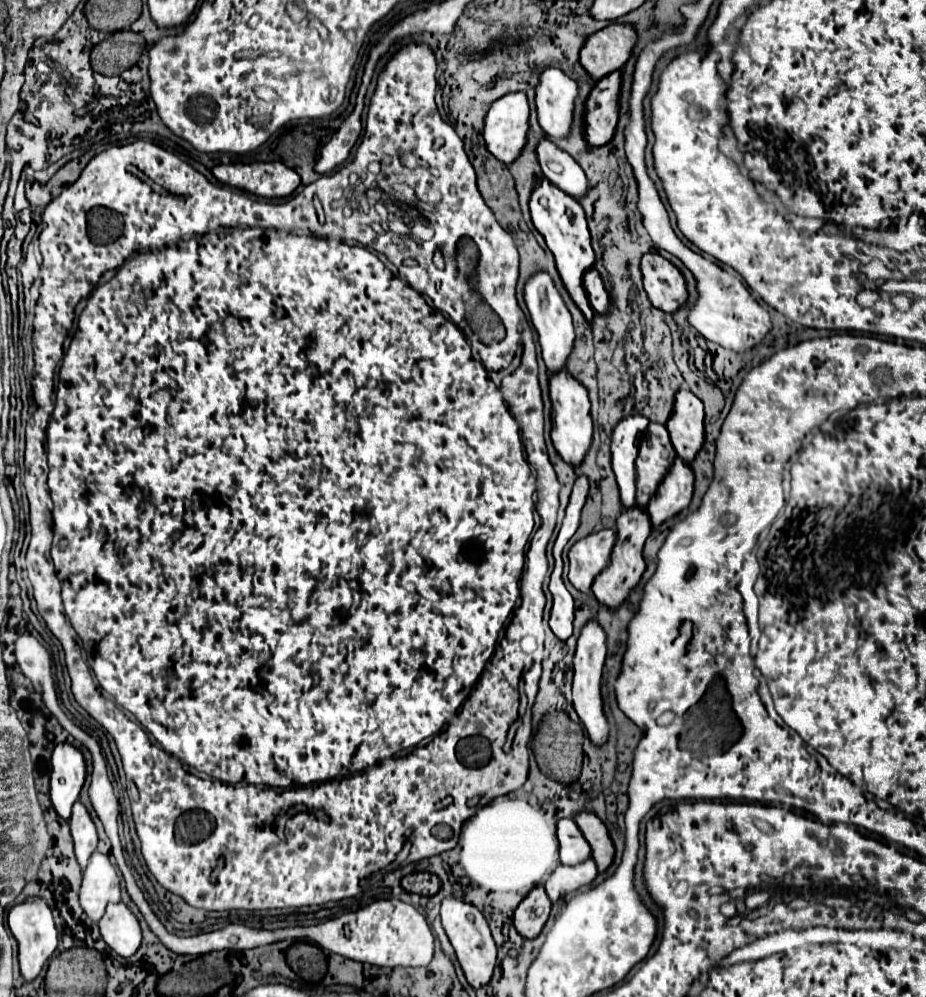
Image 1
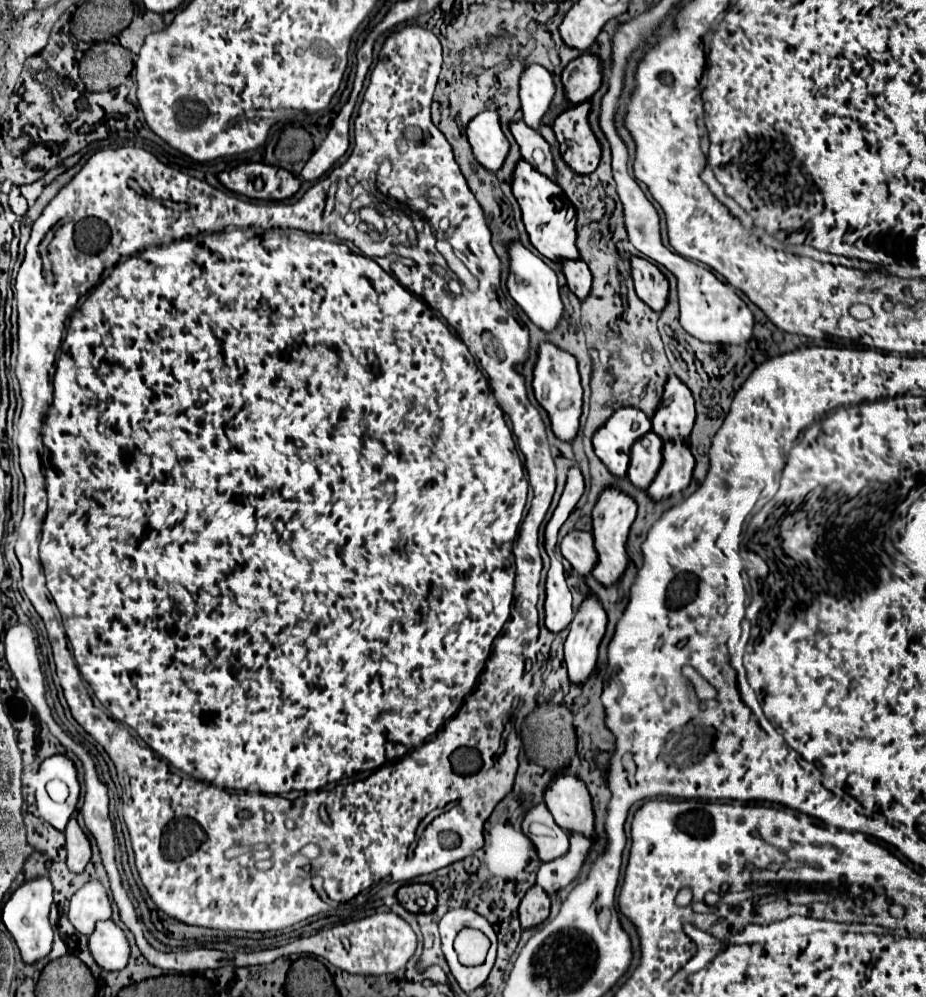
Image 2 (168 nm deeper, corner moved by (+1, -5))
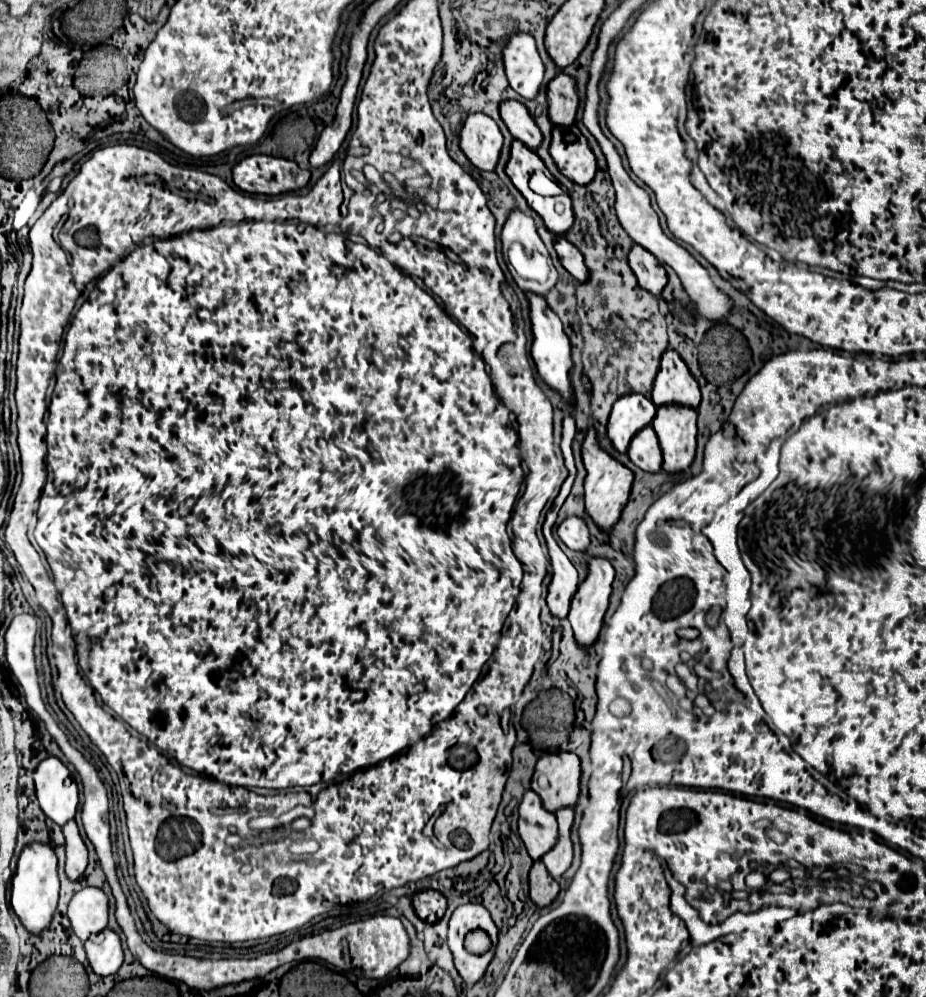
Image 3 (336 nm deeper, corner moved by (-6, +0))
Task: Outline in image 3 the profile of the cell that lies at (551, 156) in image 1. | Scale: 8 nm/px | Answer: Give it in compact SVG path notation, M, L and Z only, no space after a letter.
M518 100L500 102L500 118L504 120L510 134L516 140L528 144L532 150L542 142L542 134L538 126L532 122L532 116L528 114L526 106L520 104Z

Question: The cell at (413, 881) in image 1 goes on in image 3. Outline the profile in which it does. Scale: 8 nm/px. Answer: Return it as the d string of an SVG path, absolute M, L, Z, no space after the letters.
M422 890L414 894L412 904L414 904L418 918L428 924L438 922L446 912L446 898L436 890Z

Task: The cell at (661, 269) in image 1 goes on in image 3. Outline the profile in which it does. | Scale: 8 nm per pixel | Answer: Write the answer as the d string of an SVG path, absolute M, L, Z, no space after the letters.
M634 244L630 254L628 254L628 264L634 272L634 276L638 278L638 284L652 292L654 296L660 296L660 292L664 290L668 278L666 278L666 270L664 266L642 246Z

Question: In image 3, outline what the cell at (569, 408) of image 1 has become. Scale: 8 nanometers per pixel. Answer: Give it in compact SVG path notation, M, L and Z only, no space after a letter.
M526 292L528 304L530 304L530 320L532 320L532 348L530 354L536 362L538 374L542 376L542 380L554 388L564 400L572 400L572 386L570 386L570 370L572 370L572 358L570 358L570 342L568 336L562 330L562 322L560 318L548 308L544 296L540 294L532 294Z

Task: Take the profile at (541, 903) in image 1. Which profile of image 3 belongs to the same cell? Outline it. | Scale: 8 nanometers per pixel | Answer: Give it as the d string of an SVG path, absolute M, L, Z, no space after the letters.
M536 860L530 870L530 898L536 906L548 906L558 896L558 882L548 874L542 860Z

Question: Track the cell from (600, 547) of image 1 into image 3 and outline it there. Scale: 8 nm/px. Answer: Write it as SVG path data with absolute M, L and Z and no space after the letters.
M570 516L566 518L560 526L558 526L558 536L560 540L572 548L572 550L586 550L588 544L590 544L590 532L588 532L588 526L582 518L578 516Z

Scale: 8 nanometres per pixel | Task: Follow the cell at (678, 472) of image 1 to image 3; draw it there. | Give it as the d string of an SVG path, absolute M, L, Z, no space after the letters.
M680 404L658 408L652 428L660 440L664 470L682 472L692 464L696 452L696 416L694 408Z

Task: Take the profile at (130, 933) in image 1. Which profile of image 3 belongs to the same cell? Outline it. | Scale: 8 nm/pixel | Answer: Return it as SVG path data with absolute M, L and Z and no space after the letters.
M110 928L88 938L84 942L84 950L86 950L88 964L98 976L116 974L118 968L122 966L122 960L124 960L122 944L120 944L120 938Z

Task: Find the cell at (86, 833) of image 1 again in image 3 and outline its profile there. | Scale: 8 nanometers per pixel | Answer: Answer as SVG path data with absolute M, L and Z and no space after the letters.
M74 820L66 822L62 826L62 832L64 832L64 840L66 840L66 876L68 876L68 880L76 882L82 876L82 872L86 870L88 850L86 850L84 840L80 838L80 832L78 832L78 826Z

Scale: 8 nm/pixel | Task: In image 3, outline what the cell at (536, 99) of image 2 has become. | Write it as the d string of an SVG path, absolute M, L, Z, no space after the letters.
M518 32L508 38L502 50L502 64L508 84L522 98L536 98L544 78L544 64L530 34Z

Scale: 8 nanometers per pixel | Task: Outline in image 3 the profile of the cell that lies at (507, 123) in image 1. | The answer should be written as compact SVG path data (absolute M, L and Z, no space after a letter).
M482 112L468 114L460 130L460 150L466 154L472 166L492 172L500 158L502 142L504 138L490 116Z

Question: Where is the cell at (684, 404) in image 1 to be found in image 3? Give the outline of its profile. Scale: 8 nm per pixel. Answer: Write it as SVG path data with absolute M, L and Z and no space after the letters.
M668 348L660 358L660 368L652 386L652 400L656 406L678 402L698 408L700 404L698 382L694 380L678 352L672 348Z

